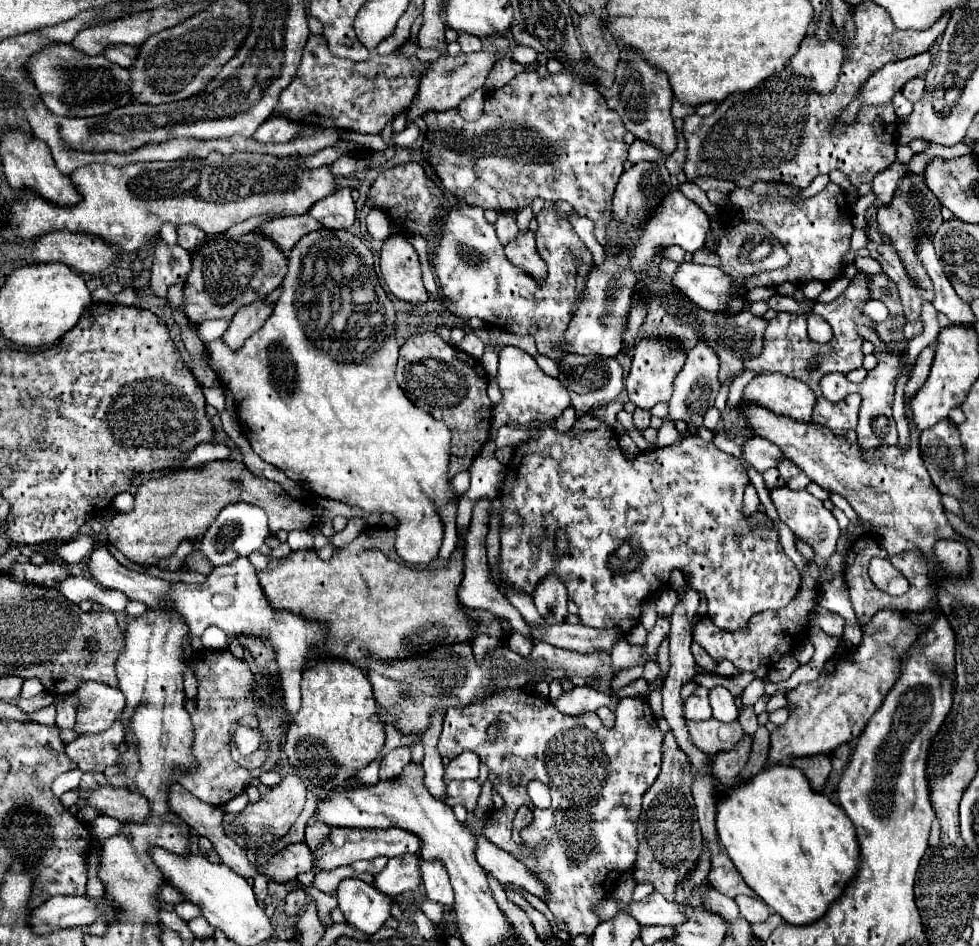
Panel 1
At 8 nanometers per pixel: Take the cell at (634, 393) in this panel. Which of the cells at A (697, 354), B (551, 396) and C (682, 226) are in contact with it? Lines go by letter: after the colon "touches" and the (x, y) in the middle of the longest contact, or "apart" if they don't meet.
A: touches (676, 375)
B: apart
C: apart

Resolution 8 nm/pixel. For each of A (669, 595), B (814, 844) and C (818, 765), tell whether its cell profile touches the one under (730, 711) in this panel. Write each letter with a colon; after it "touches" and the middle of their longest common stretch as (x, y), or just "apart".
A: apart
B: apart
C: apart

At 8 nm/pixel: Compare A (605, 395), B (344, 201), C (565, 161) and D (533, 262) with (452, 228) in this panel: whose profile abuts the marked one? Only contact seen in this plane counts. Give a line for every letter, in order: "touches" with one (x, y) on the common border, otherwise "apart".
A: touches (562, 359)
B: apart
C: touches (473, 205)
D: touches (525, 270)

